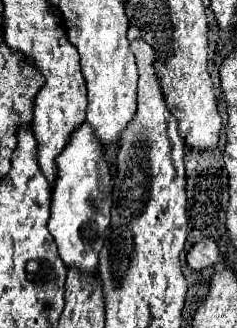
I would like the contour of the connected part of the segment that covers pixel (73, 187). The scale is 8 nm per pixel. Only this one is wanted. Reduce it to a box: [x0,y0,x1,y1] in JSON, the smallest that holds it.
[49,123,111,275]

